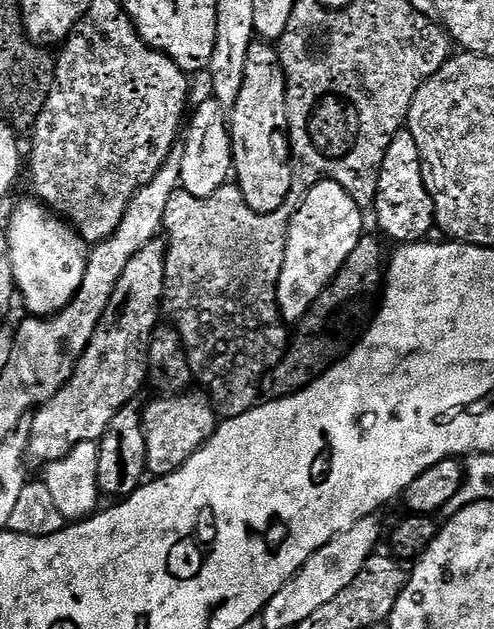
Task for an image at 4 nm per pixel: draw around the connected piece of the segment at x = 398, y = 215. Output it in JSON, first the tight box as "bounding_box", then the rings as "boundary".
{"bounding_box":[376,130,434,245],"boundary":[[[407,130],[397,132],[391,146],[387,146],[377,183],[376,212],[377,224],[382,232],[380,235],[390,236],[397,240],[393,242],[398,245],[424,241],[428,237],[425,235],[431,230],[434,231],[433,199],[425,185],[425,169],[421,163],[419,146]]]}

